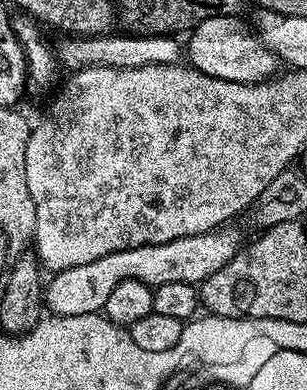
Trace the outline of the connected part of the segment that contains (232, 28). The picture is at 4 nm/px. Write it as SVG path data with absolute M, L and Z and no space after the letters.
M211 16L192 29L186 42L186 60L202 74L222 78L226 82L257 84L277 75L277 55L260 41L251 27L243 24L240 16Z

